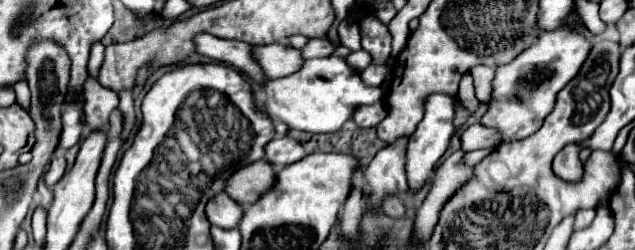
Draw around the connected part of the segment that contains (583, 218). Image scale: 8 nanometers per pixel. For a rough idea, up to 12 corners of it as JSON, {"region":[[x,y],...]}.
{"region":[[577,210],[575,230],[587,228],[595,210]]}

